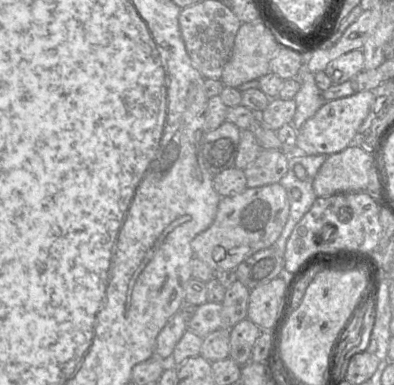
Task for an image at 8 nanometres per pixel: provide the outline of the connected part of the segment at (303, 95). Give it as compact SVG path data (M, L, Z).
M303 69L297 76L301 83L300 90L294 97L296 102L296 112L292 123L296 130L320 109L325 100L322 91L318 88L314 73Z

